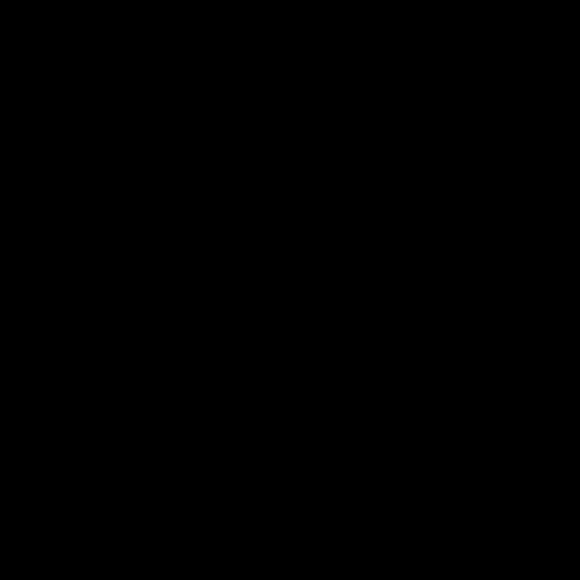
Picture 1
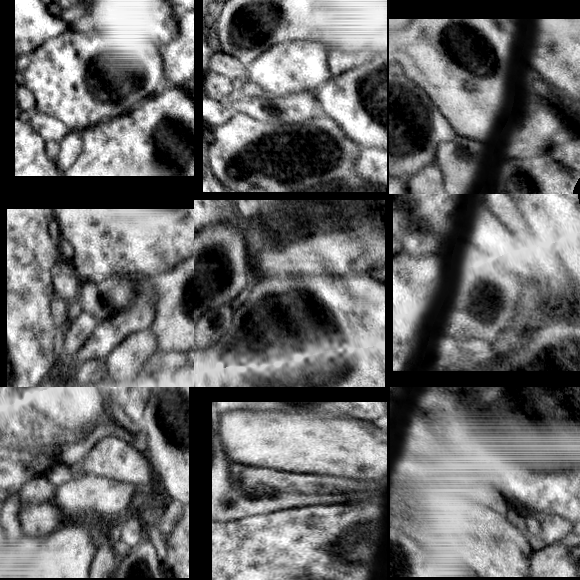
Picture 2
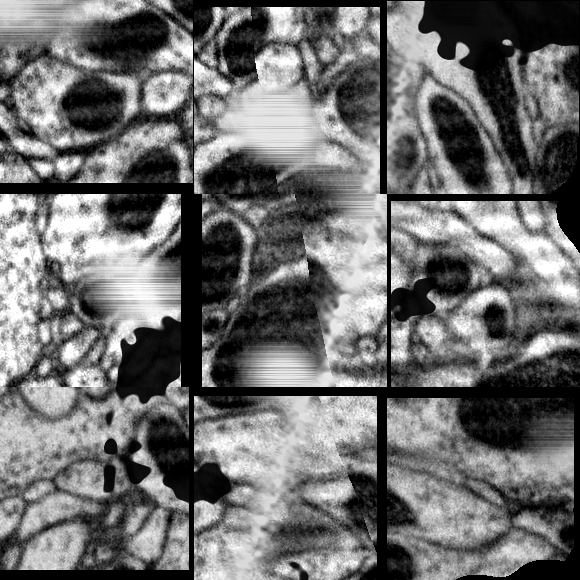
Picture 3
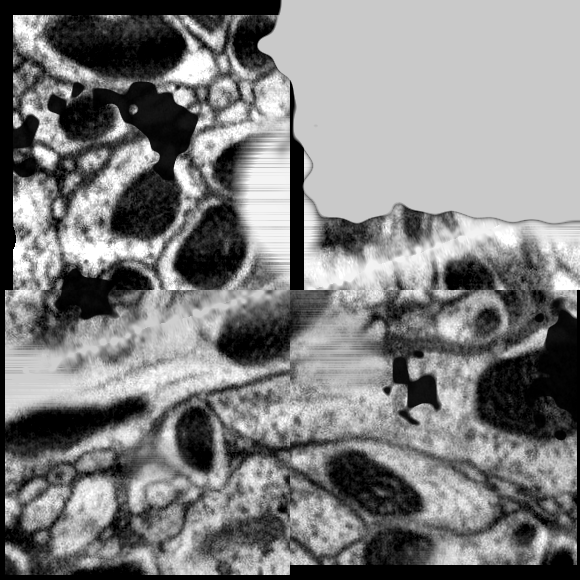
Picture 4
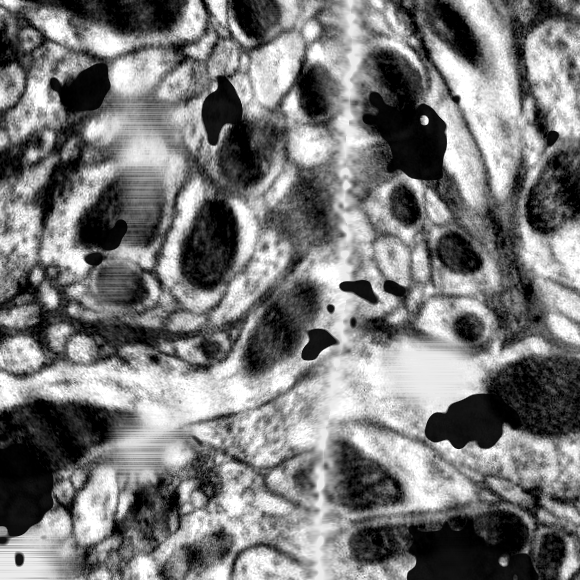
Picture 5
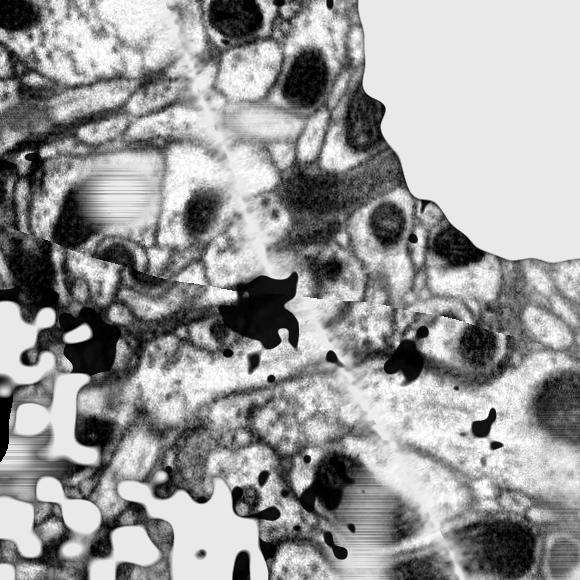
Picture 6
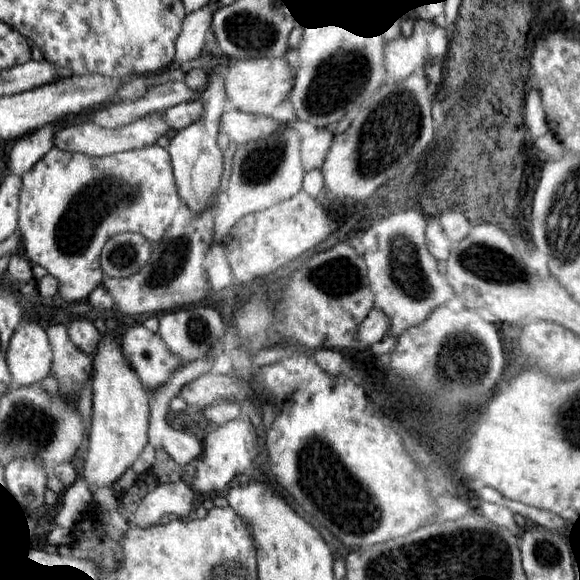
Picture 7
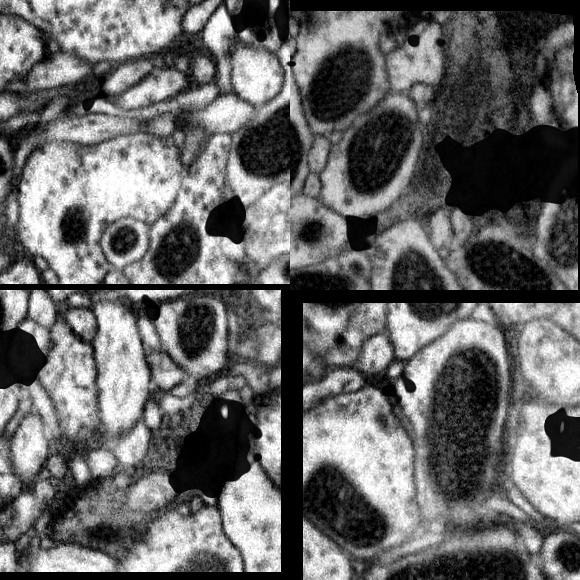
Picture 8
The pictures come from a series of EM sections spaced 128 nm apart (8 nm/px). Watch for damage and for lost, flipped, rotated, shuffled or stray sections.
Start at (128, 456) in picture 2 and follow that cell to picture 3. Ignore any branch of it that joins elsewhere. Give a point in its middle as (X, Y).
(90, 479)

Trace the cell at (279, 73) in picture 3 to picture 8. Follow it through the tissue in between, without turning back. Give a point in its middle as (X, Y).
(257, 74)

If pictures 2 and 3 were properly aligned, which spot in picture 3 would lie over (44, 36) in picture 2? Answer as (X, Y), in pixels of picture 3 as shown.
(31, 56)

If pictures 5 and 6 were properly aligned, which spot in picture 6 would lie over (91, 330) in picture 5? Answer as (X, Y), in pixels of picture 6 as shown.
(125, 336)

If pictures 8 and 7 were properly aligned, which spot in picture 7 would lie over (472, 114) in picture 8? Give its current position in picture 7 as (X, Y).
(473, 112)

